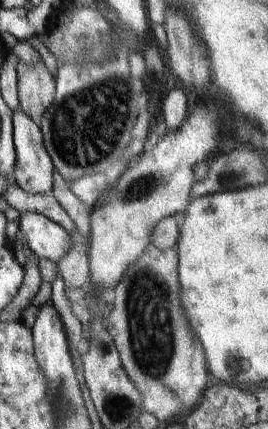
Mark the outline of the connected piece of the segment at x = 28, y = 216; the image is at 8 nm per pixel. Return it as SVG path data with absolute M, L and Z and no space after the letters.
M24 212L19 217L19 225L20 236L39 259L44 257L58 263L73 250L71 235L46 216Z

